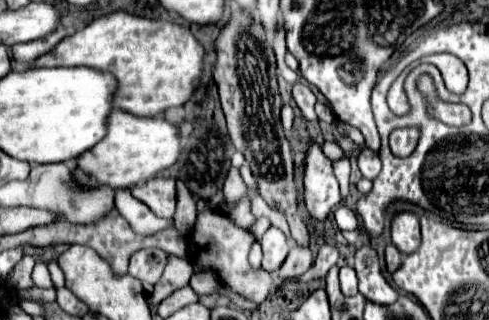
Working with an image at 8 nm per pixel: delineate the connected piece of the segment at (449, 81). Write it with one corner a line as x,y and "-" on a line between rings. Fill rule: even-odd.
437,53
437,55
423,57
421,63
423,61
439,67
439,71
443,75
443,81
445,81
445,87
451,93
463,93
465,91
465,87
467,87
467,67
459,57
453,57
449,53

